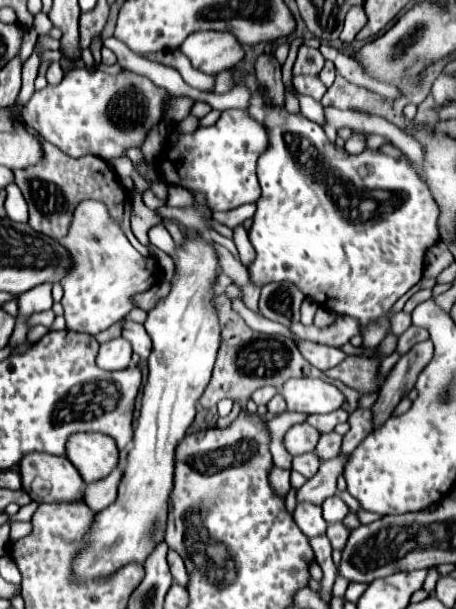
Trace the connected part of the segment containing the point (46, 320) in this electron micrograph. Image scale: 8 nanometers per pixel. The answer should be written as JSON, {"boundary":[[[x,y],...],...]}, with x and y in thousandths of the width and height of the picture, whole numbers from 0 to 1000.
{"boundary":[[[107,507],[107,511],[90,511],[90,514],[77,514],[68,524],[64,524],[64,537],[72,537],[72,534],[81,534],[81,530],[94,530],[94,534],[116,534],[116,527],[121,527],[121,514]]]}

